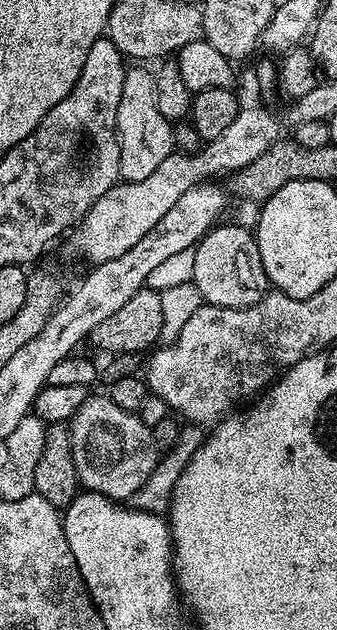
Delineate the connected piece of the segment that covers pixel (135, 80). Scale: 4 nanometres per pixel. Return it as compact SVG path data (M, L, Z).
M142 65L129 68L124 77L124 89L120 93L120 109L116 113L118 122L118 144L120 145L119 176L125 182L144 181L144 177L152 177L156 168L164 161L164 157L175 154L174 131L171 120L156 109L158 90L154 84L154 75L146 72Z

